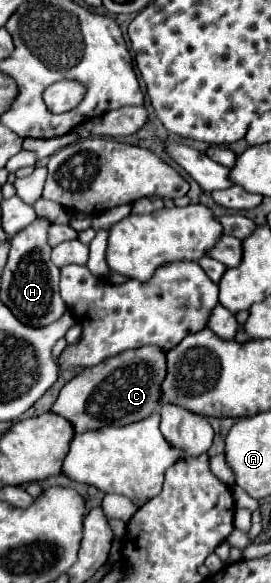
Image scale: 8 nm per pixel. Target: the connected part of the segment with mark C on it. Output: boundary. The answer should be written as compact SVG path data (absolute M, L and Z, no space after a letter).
M157 346L127 350L119 356L103 360L99 366L87 368L67 382L55 404L53 414L71 422L75 432L97 430L101 426L127 426L151 416L159 406L159 384L165 378L165 352Z

